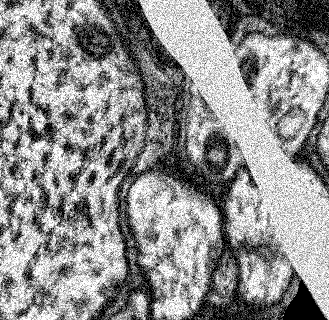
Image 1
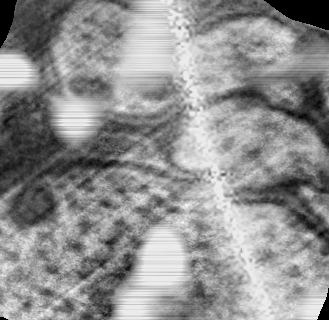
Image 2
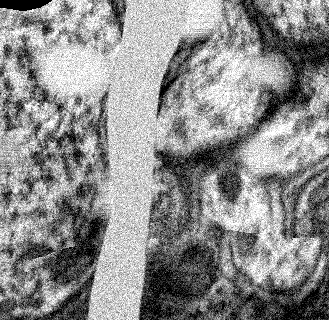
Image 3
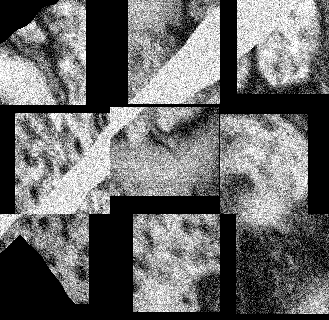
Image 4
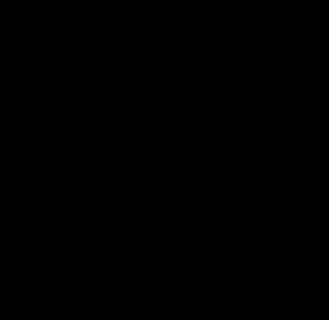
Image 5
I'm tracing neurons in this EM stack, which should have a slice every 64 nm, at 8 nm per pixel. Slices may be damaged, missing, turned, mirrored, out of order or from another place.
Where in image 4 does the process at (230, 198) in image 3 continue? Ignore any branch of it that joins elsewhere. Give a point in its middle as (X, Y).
(265, 169)

